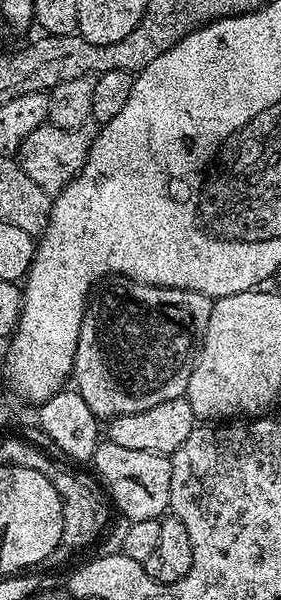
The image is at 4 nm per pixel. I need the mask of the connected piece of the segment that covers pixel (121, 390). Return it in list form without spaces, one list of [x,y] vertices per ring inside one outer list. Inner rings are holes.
[[[125,276],[98,283],[85,306],[71,377],[91,414],[95,414],[98,421],[108,422],[116,416],[139,414],[139,410],[151,410],[151,406],[159,406],[159,402],[185,396],[212,309],[213,300],[195,290],[151,286]]]

